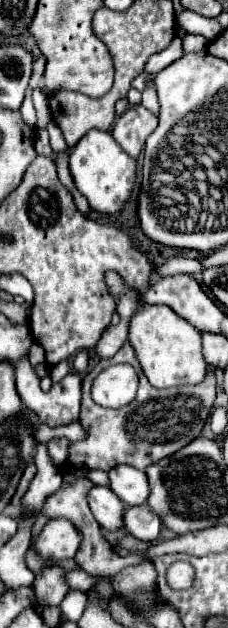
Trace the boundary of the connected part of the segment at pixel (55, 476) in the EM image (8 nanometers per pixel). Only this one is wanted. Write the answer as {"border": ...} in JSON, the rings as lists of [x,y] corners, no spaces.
{"border":[[[40,443],[36,447],[34,463],[38,467],[38,473],[32,479],[28,491],[22,499],[22,509],[40,513],[40,509],[44,505],[44,499],[48,495],[52,495],[54,491],[58,491],[58,487],[62,483],[62,473],[58,469],[58,465],[54,465],[54,461],[50,461],[50,455],[46,453],[46,443]]]}

